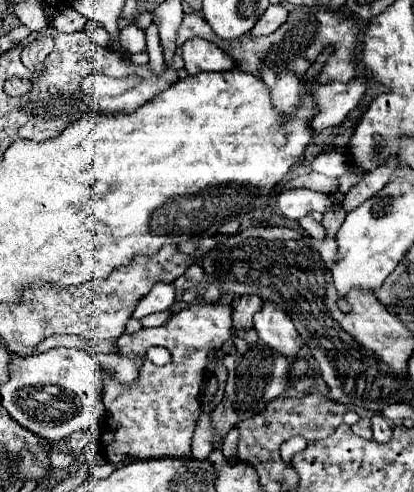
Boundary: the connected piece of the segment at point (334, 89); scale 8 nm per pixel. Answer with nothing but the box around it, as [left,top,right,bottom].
[311,79,365,131]

